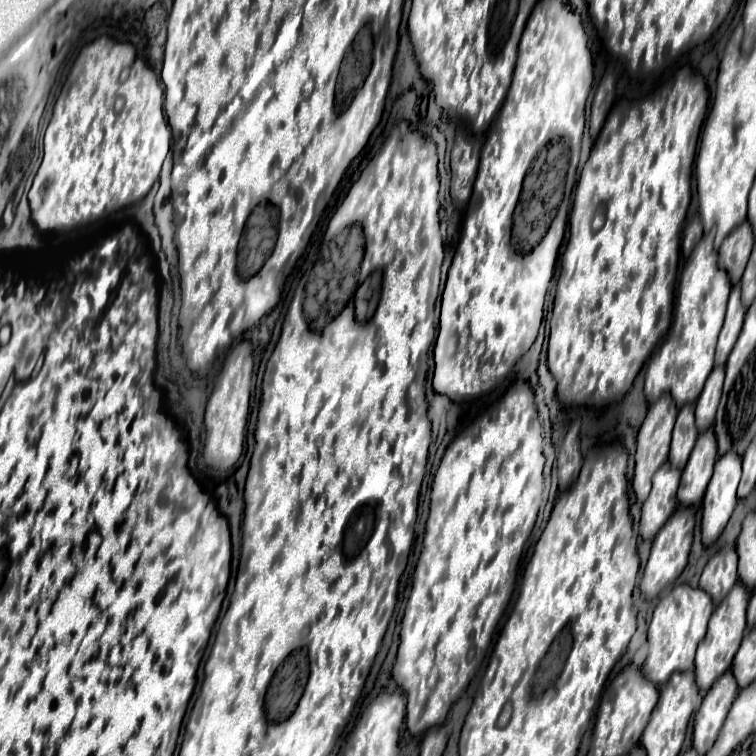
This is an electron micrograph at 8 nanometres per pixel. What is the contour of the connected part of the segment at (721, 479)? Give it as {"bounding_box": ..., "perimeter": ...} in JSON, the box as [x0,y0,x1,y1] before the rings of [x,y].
{"bounding_box":[702,451,742,547],"perimeter":[[[734,451],[716,461],[714,475],[706,489],[702,505],[702,543],[706,547],[718,541],[734,513],[738,501],[736,489],[740,483],[740,471],[742,461]]]}

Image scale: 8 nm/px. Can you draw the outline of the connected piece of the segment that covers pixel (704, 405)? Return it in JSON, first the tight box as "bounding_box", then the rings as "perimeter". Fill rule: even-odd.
{"bounding_box":[696,367,724,433],"perimeter":[[[714,367],[714,371],[710,373],[706,387],[704,387],[704,391],[696,403],[698,433],[704,433],[706,429],[710,429],[714,425],[716,407],[718,407],[720,395],[722,395],[722,383],[724,383],[724,367]]]}

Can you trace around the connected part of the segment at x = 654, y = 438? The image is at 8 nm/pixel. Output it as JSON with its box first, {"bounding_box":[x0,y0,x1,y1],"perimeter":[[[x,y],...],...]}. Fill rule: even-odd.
{"bounding_box":[634,395,678,505],"perimeter":[[[662,395],[656,403],[650,405],[648,415],[638,431],[638,451],[636,451],[636,473],[634,473],[634,493],[638,503],[642,505],[644,499],[650,495],[652,489],[652,475],[668,461],[668,451],[670,451],[670,439],[672,439],[672,429],[676,423],[676,415],[678,415],[678,407],[676,403],[672,403],[670,395]]]}

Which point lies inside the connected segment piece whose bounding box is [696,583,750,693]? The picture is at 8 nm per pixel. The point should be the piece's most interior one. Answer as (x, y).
(714, 657)

